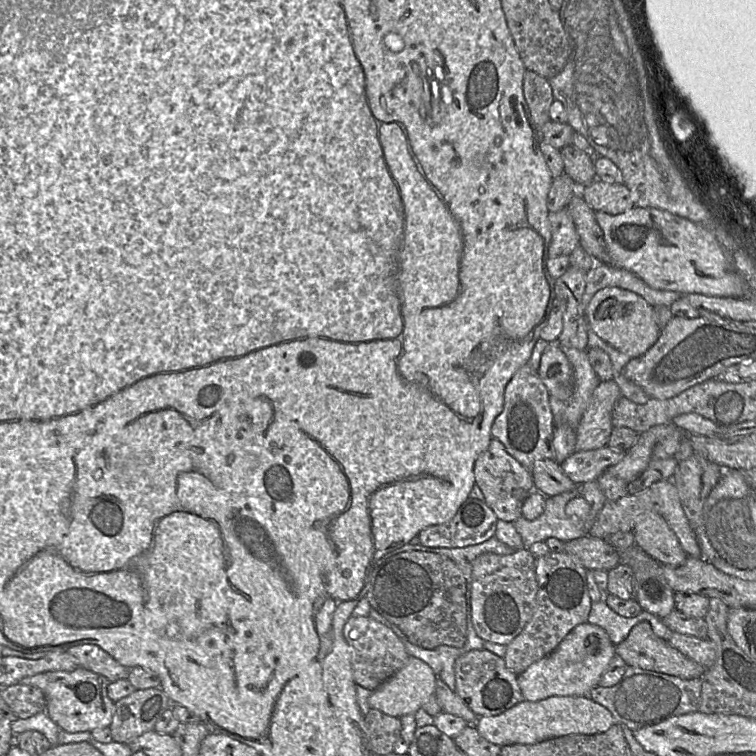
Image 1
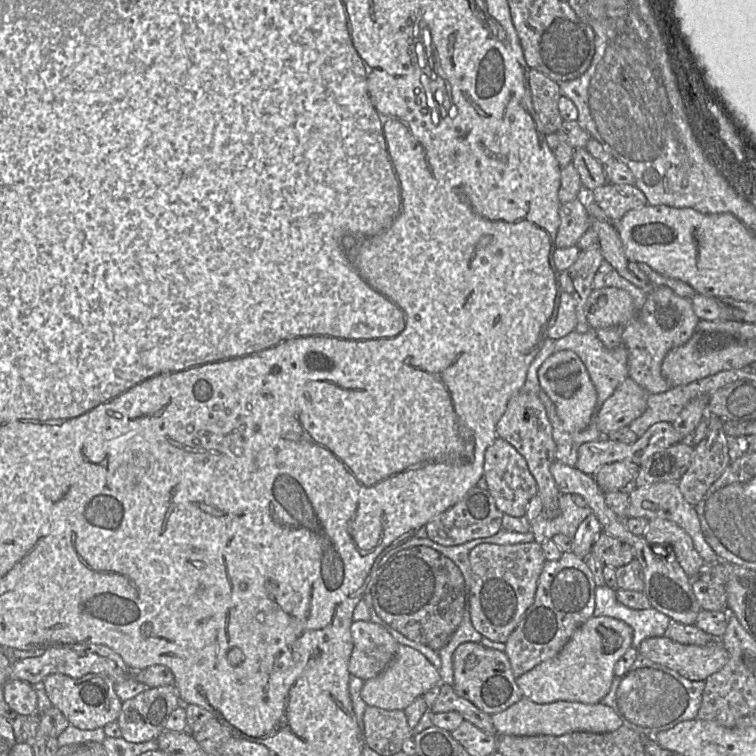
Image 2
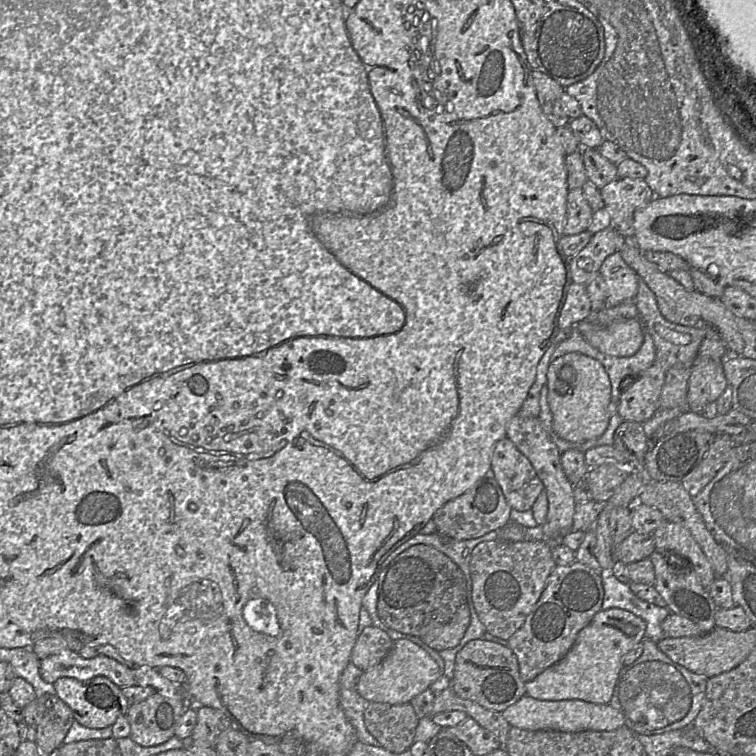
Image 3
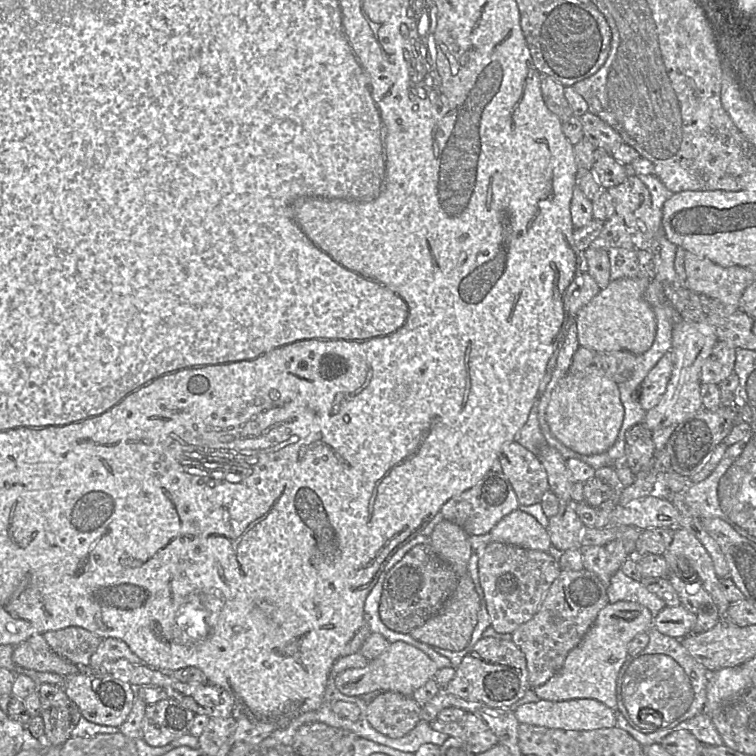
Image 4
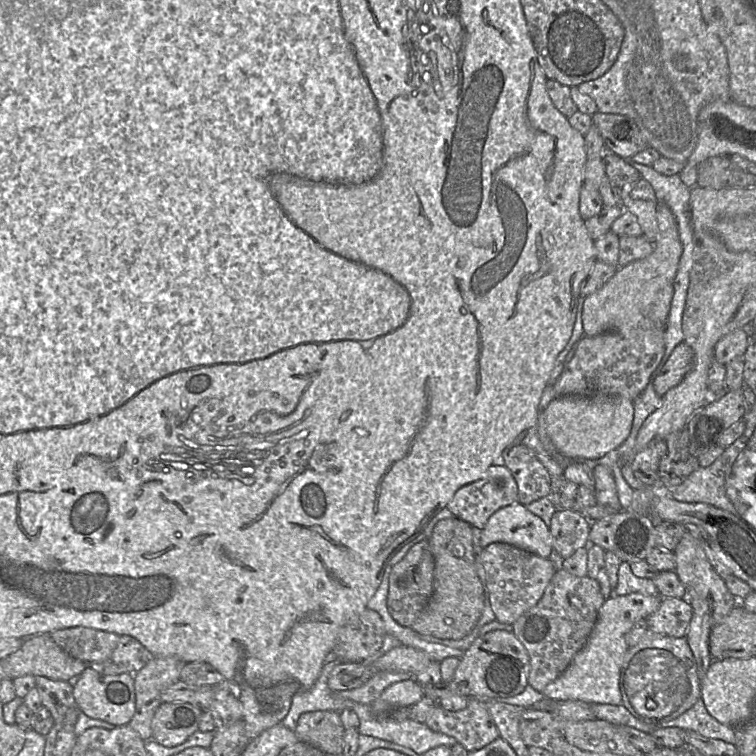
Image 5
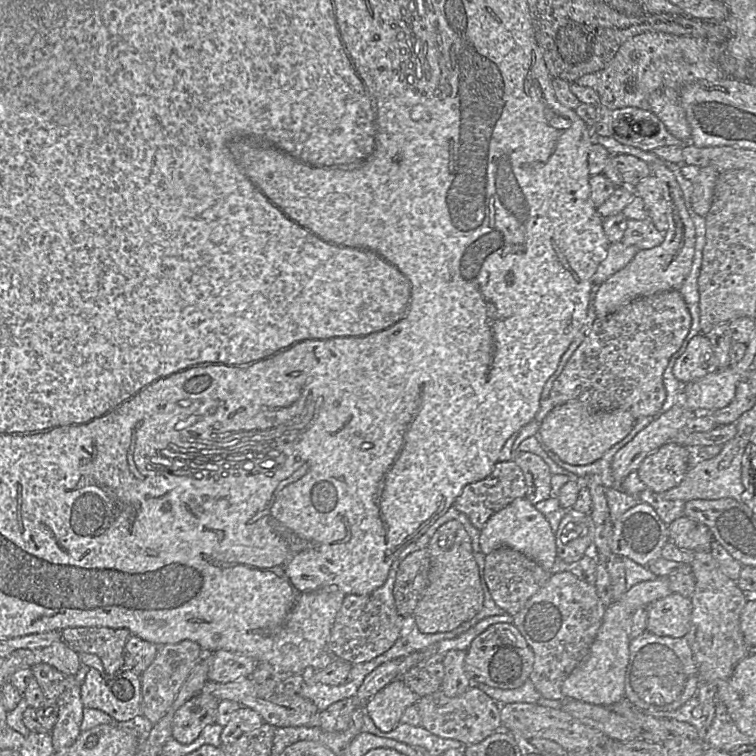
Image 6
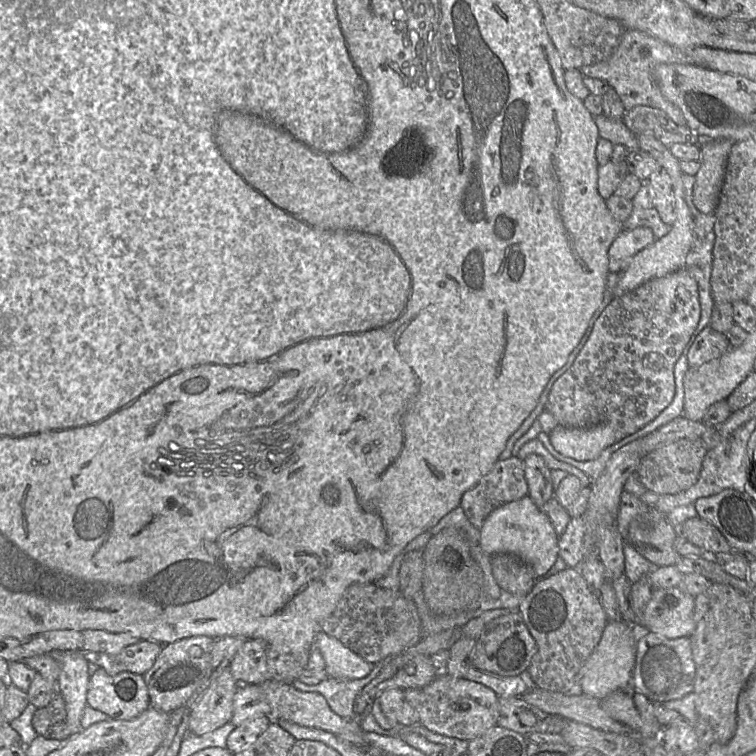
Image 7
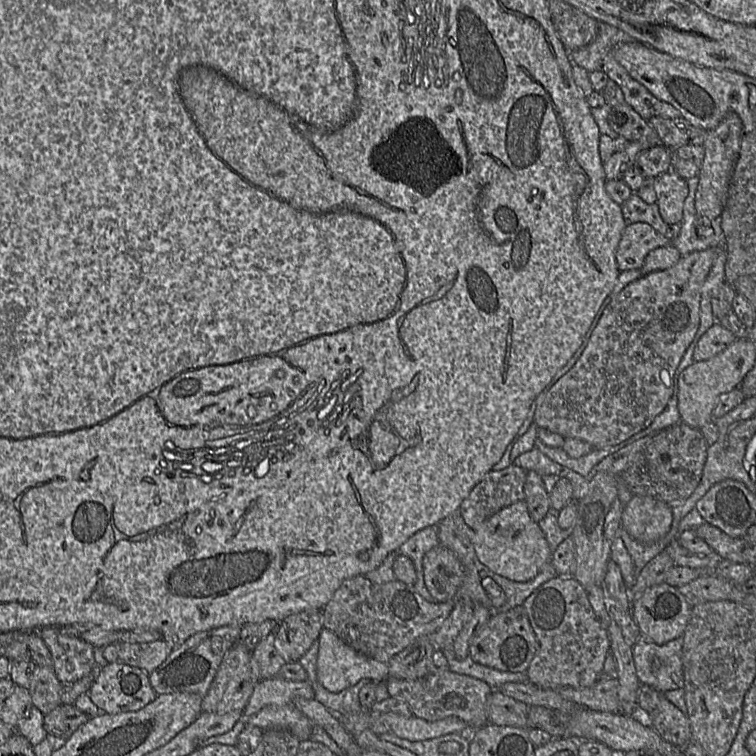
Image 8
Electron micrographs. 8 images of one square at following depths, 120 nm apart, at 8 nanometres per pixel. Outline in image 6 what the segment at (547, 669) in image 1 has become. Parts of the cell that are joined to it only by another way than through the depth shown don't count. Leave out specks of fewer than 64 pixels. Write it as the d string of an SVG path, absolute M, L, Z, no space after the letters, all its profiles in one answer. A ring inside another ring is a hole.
M657 577L655 580L634 585L619 600L606 607L602 624L588 653L561 686L564 697L601 706L611 706L625 698L625 675L630 644L629 623L632 614L638 608L648 607L671 593L668 578Z

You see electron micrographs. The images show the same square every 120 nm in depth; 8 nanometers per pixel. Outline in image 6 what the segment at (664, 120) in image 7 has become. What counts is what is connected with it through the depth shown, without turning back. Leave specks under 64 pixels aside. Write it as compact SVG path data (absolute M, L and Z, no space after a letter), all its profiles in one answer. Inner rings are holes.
M637 107L611 110L609 136L621 144L649 152L662 146L679 146L682 148L689 143L674 137L654 113Z

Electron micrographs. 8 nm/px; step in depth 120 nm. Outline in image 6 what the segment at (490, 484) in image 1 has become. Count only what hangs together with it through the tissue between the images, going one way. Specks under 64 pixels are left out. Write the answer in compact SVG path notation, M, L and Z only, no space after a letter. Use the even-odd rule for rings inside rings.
M517 451L514 459L524 474L525 498L533 505L551 496L552 473L548 464L531 452Z

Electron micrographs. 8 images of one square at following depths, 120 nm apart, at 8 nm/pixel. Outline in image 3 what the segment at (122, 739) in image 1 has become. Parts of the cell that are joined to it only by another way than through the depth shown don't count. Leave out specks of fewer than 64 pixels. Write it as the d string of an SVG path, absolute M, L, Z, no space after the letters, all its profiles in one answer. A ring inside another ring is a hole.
M159 692L150 695L144 701L130 704L125 715L130 724L129 738L137 744L146 747L157 746L168 741L174 736L187 707L188 703L167 698Z

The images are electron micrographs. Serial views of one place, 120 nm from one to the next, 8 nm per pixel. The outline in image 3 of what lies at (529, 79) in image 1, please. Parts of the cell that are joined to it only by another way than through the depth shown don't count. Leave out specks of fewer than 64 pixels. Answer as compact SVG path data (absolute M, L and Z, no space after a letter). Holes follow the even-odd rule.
M531 70L530 76L539 104L547 119L556 128L568 124L570 118L561 102L564 88L553 78L538 70Z

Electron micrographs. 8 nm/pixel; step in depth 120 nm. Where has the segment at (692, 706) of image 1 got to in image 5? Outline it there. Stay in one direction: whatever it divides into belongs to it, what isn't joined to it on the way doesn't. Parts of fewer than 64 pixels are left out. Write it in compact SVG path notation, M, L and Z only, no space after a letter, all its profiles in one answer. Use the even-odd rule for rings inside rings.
M648 629L637 645L628 648L621 666L619 687L622 705L643 722L664 723L686 712L701 698L701 681L686 638L664 636Z

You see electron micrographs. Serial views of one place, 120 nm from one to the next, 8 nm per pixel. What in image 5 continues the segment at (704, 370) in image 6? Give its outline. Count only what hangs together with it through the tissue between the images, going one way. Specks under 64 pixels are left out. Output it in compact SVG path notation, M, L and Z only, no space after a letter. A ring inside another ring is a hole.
M685 342L677 345L653 380L653 388L659 397L663 397L671 388L677 386L693 365L693 351Z

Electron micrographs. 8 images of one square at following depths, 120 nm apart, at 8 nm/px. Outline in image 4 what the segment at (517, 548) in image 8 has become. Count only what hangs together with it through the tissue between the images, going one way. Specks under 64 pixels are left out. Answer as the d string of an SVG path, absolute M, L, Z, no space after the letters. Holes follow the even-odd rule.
M516 509L504 516L489 532L492 542L548 552L552 545L547 529L533 516Z

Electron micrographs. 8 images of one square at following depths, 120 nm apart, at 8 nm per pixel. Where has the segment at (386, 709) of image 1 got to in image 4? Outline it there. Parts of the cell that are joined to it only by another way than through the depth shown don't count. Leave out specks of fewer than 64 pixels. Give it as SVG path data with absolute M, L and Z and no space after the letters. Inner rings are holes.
M403 641L390 643L378 657L370 660L363 668L349 668L335 677L337 689L348 696L359 696L366 693L397 692L411 696L415 690L434 678L438 667L423 651Z

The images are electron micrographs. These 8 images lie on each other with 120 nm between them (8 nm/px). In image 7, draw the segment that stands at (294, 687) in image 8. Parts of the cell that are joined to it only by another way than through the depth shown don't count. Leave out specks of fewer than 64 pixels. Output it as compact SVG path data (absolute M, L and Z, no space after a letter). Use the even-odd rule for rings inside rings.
M260 684L240 685L233 699L231 723L239 726L246 720L266 716L271 717L271 707Z

